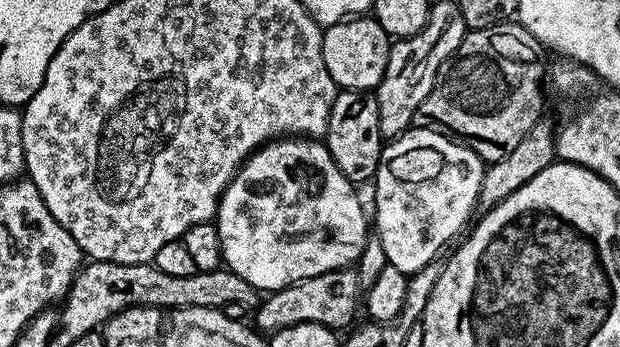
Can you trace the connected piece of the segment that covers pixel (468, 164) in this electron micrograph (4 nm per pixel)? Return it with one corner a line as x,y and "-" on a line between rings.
411,128
400,137
387,141
378,158
378,173
372,179
372,222
378,225
375,226
376,232
380,236
380,244
384,244
387,263
407,276
433,263
442,246
448,245
450,241
453,243
463,233
462,225
471,221
470,213
478,206
483,175
484,163
480,156
476,156
476,152
435,130

